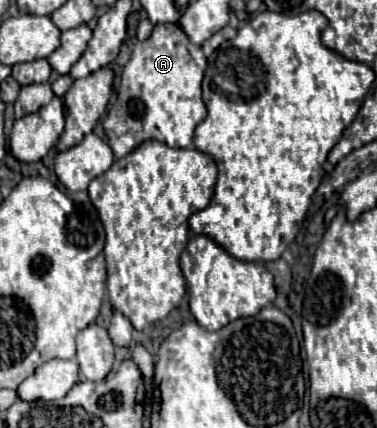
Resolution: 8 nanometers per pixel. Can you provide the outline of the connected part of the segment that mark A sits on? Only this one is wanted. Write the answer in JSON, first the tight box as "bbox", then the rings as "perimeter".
{"bbox":[103,23,207,157],"perimeter":[[[159,23],[153,27],[151,35],[145,41],[139,41],[131,53],[129,63],[123,69],[121,85],[117,89],[117,101],[109,109],[103,129],[109,141],[109,147],[113,149],[115,157],[123,157],[137,149],[147,139],[157,139],[161,143],[167,143],[169,147],[191,147],[193,143],[193,131],[195,127],[205,119],[207,109],[202,99],[202,81],[207,68],[207,58],[203,52],[202,57],[191,55],[193,43],[187,39],[179,23]]]}

